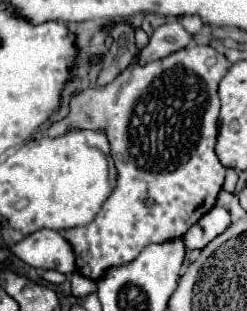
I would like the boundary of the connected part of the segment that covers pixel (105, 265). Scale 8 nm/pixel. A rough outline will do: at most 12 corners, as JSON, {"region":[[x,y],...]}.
{"region":[[210,45],[134,59],[44,129],[102,129],[118,169],[76,271],[182,237],[224,183]]}

